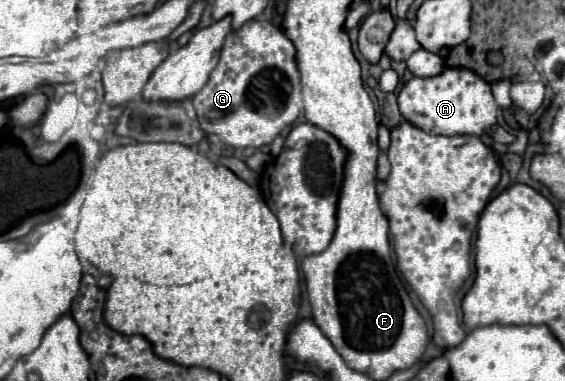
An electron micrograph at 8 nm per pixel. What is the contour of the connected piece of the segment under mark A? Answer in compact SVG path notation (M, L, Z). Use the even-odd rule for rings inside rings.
M446 68L442 74L432 78L412 78L400 90L398 106L408 122L430 134L494 134L498 122L498 106L494 102L490 84L468 68Z

